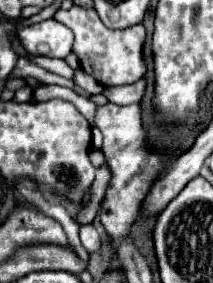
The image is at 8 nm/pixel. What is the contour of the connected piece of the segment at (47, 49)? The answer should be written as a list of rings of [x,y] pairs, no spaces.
[[[47,19],[21,29],[19,39],[23,47],[33,55],[65,59],[71,53],[75,35],[71,35],[71,29],[67,25],[55,19]]]

